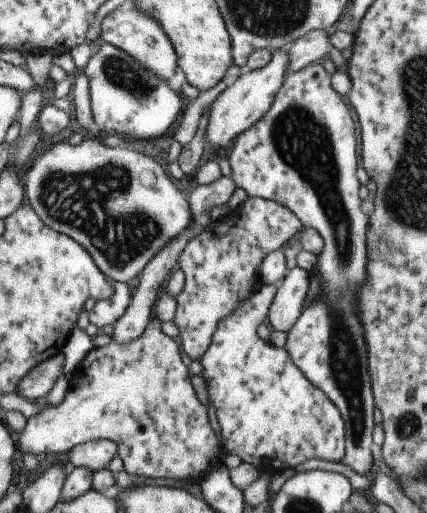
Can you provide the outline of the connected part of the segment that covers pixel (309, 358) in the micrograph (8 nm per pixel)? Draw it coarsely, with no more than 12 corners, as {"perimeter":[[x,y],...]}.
{"perimeter":[[315,62],[234,137],[230,178],[323,247],[285,351],[371,475],[359,282],[368,215],[347,105]]}

